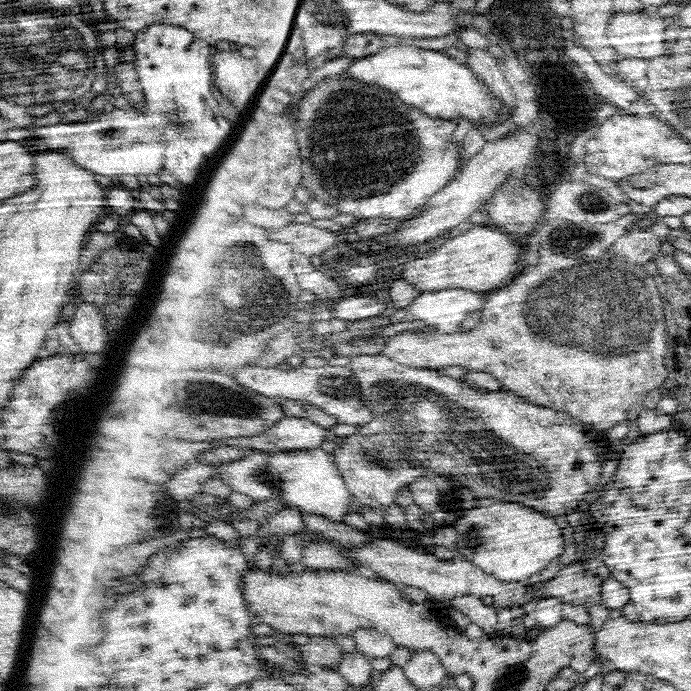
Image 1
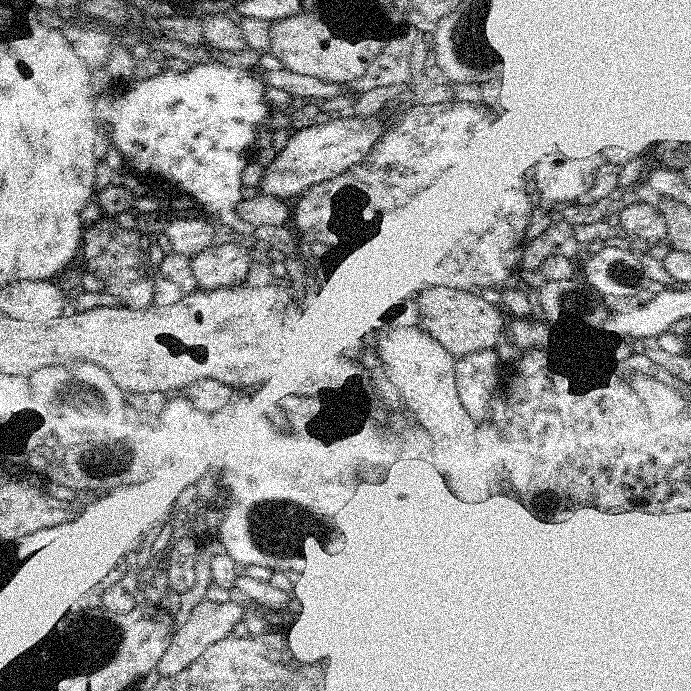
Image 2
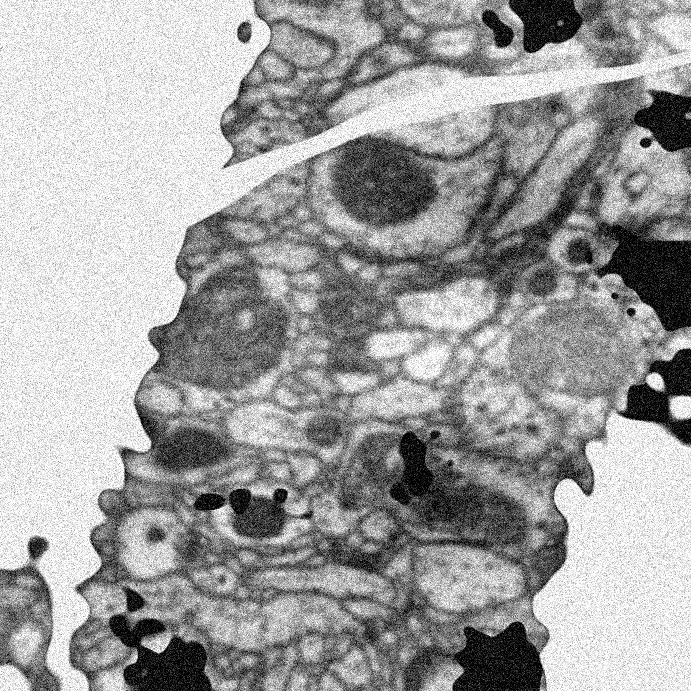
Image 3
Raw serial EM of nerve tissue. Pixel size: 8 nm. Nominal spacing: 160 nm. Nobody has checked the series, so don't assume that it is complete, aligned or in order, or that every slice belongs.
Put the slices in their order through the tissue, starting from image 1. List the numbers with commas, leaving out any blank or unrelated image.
1, 3, 2

